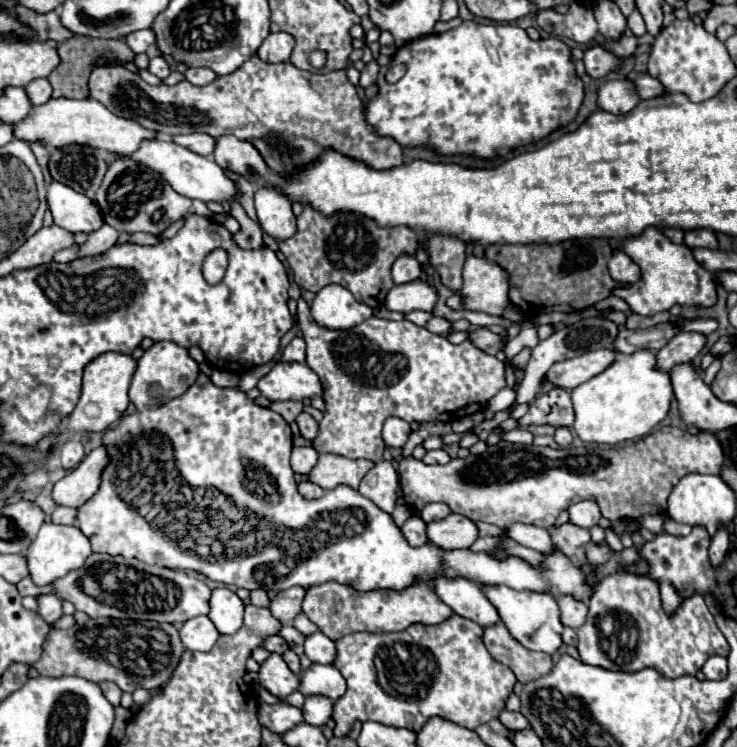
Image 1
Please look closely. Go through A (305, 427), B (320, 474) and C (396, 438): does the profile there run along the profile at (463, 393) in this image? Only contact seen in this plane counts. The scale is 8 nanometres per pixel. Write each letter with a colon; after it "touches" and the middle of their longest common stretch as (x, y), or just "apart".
A: touches (318, 431)
B: touches (349, 458)
C: touches (384, 423)

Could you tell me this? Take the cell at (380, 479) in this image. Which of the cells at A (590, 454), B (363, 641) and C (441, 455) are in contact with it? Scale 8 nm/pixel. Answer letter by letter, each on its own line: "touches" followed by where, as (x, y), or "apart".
A: touches (399, 481)
B: apart
C: apart

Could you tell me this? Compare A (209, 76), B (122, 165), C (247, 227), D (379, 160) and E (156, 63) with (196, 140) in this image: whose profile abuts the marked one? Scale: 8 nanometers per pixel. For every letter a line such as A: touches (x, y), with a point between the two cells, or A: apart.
A: apart
B: apart
C: apart
D: touches (196, 132)
E: apart

